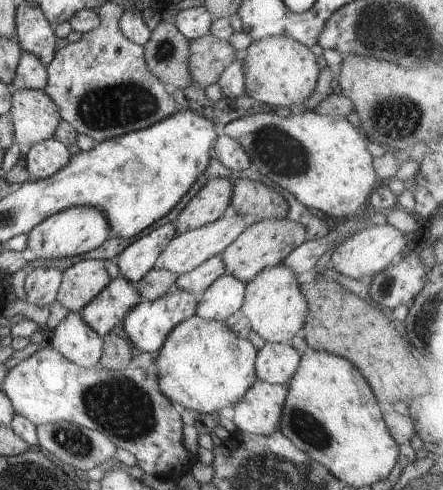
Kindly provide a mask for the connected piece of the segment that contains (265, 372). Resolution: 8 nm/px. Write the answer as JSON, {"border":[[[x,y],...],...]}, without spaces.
{"border":[[[266,342],[255,358],[256,377],[270,384],[287,385],[293,379],[301,358],[291,344]]]}

